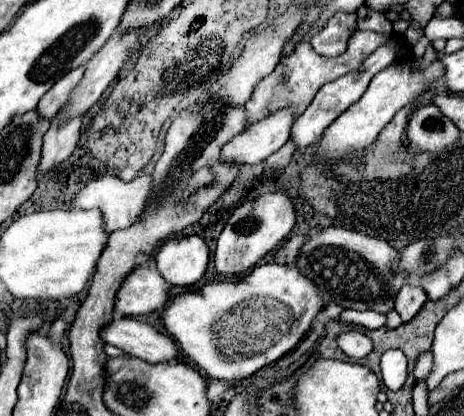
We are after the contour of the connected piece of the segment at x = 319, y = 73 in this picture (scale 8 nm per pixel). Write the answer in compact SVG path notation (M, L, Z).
M355 31L355 35L351 35L351 39L349 39L347 51L343 55L331 57L331 59L315 55L309 41L299 43L295 53L289 55L287 59L283 59L283 65L277 65L277 69L271 75L267 75L267 79L263 79L255 87L251 99L245 103L249 121L251 123L261 121L267 115L271 115L271 113L275 113L283 107L293 107L295 113L301 115L305 111L305 107L313 101L313 97L315 97L315 93L319 91L321 85L325 85L327 81L339 79L341 75L345 75L349 71L359 69L359 63L363 63L363 59L367 59L367 55L371 55L379 45L383 45L387 41L389 39L385 39L385 35L377 35L377 33L371 33L371 31Z

